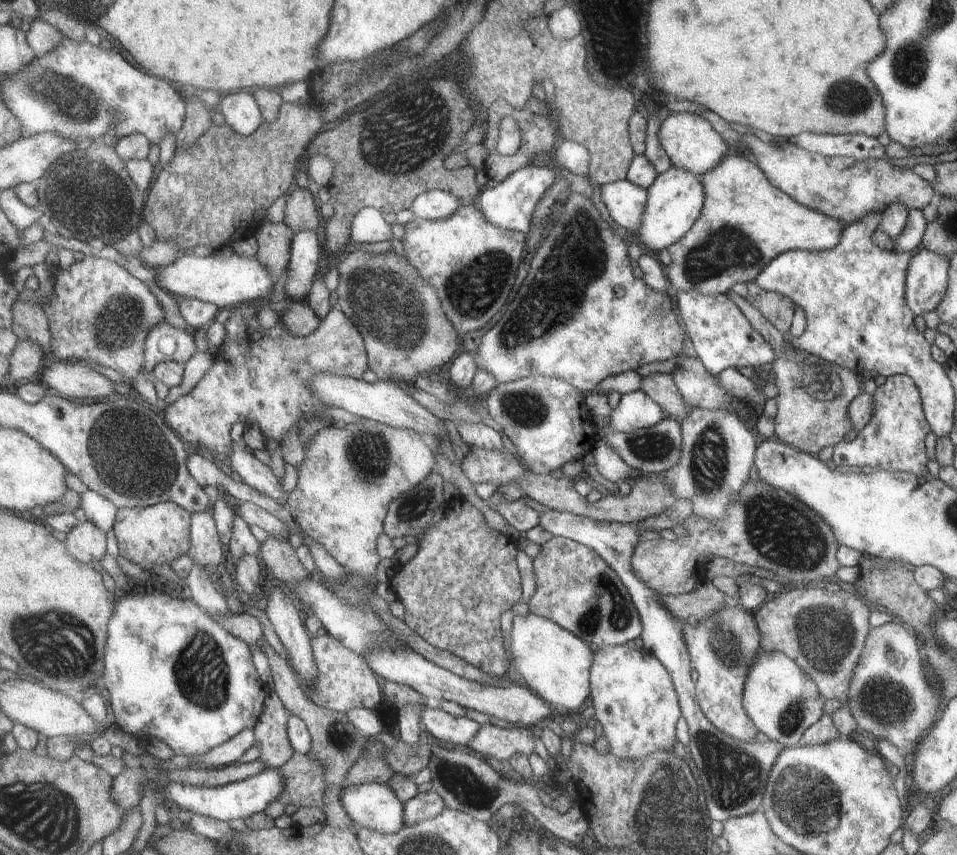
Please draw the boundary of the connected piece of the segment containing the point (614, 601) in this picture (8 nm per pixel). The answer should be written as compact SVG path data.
M553 538L543 546L541 554L533 558L533 564L537 592L529 600L531 614L553 620L587 644L597 644L599 648L625 646L643 634L641 612L633 594L619 572L595 548L569 538Z

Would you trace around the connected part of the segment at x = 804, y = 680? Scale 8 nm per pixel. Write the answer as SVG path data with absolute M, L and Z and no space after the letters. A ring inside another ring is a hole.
M759 650L749 668L743 690L743 706L759 732L783 748L797 748L805 730L821 720L823 696L811 676L783 652Z

